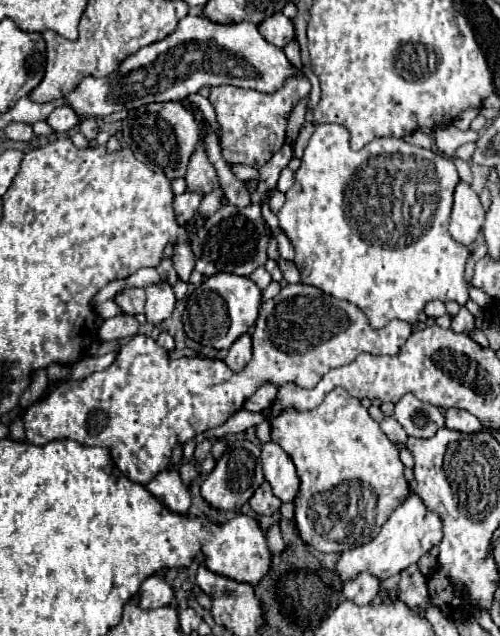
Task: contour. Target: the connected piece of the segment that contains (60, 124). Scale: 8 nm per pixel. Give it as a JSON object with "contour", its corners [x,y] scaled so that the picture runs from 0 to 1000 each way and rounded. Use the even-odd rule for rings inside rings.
{"contour":[[[112,168],[100,181],[96,181],[96,187],[92,187],[100,197],[104,197],[104,203],[108,206],[116,206],[116,209],[132,209],[132,206],[140,206],[144,200],[152,200],[156,193],[160,193],[160,187],[156,187],[156,181],[152,181],[152,175],[144,171],[144,168]]]}

